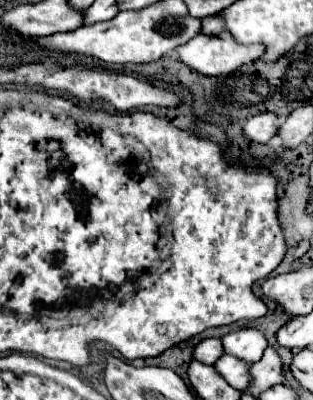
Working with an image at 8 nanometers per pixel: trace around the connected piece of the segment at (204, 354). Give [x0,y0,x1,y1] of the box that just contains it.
[193,339,223,365]

